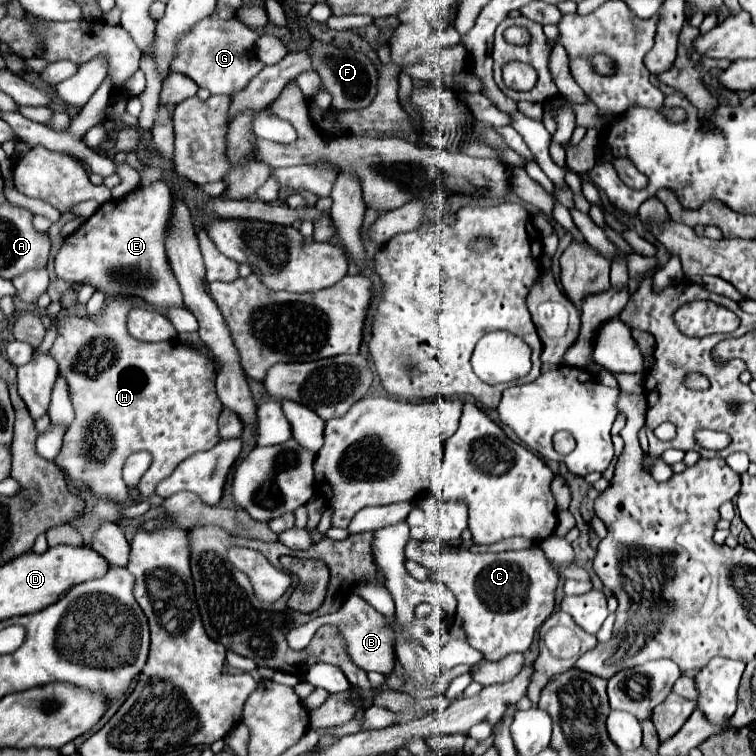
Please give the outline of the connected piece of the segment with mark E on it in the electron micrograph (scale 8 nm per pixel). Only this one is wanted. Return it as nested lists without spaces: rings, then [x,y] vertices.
[[[155,183],[147,189],[139,187],[119,201],[109,201],[101,205],[73,235],[65,237],[55,255],[55,275],[67,283],[91,285],[105,297],[139,297],[163,311],[183,307],[183,295],[177,279],[171,273],[167,251],[165,251],[165,229],[169,229],[173,213],[173,193],[169,185]]]

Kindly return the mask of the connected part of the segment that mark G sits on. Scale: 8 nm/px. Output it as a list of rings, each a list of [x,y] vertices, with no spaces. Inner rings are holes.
[[[213,13],[195,23],[187,33],[177,37],[175,55],[169,69],[187,75],[199,87],[209,89],[211,95],[235,93],[242,88],[242,83],[249,83],[249,79],[255,77],[265,66],[253,53],[253,45],[257,39],[259,33],[245,27],[237,19],[219,19]]]

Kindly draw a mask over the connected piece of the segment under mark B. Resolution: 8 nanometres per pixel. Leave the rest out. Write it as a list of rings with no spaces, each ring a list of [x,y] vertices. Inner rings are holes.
[[[351,595],[339,611],[331,613],[331,615],[323,615],[323,617],[315,617],[311,619],[309,623],[301,625],[301,627],[295,627],[287,633],[287,643],[291,649],[303,649],[309,645],[311,637],[315,635],[315,631],[321,627],[321,625],[333,625],[339,629],[343,641],[345,641],[345,649],[347,649],[347,655],[349,659],[365,669],[365,671],[377,671],[377,673],[383,673],[383,675],[389,675],[393,671],[393,629],[391,629],[391,623],[393,623],[393,617],[385,617],[381,613],[375,611],[375,607],[371,607],[363,597],[359,595]]]

